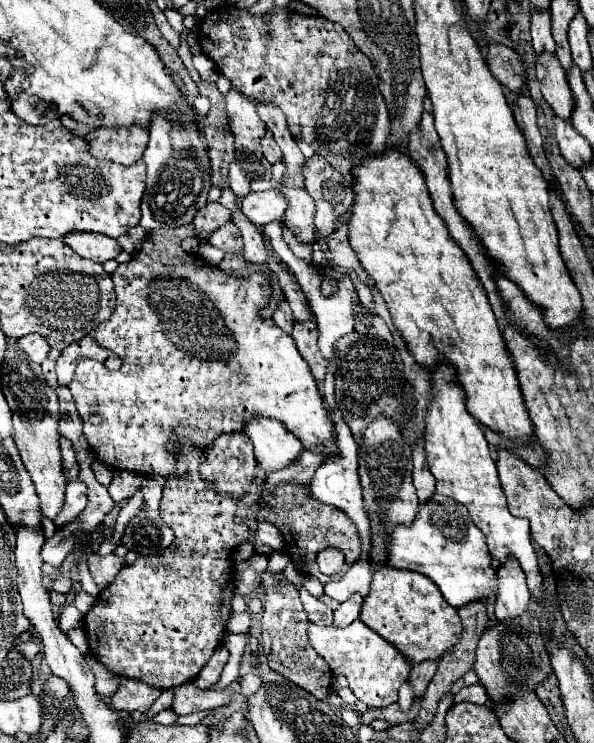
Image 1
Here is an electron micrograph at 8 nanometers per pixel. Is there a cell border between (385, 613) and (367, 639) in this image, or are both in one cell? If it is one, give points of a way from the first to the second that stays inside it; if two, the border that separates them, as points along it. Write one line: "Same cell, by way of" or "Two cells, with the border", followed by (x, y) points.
Two cells, with the border (359, 619), (361, 619), (365, 626), (369, 626), (371, 630), (379, 634), (384, 641), (392, 644), (407, 659), (407, 662), (412, 664), (412, 667)

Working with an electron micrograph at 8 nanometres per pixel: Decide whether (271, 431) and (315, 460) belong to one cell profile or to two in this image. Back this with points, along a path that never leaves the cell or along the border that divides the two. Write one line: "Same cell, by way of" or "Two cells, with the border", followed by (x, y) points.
Two cells, with the border (265, 476), (268, 476), (273, 472), (286, 469), (289, 466), (293, 465), (296, 462), (296, 459), (300, 456), (300, 453), (302, 453), (304, 449)

